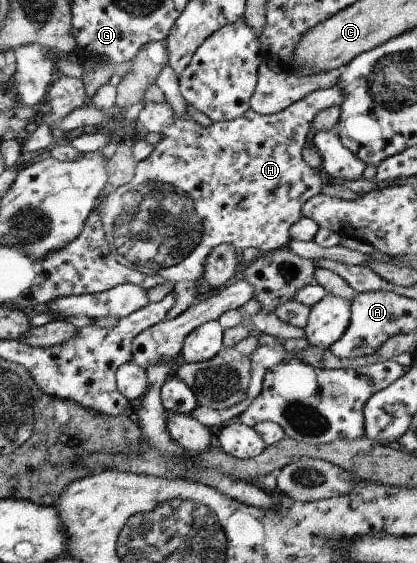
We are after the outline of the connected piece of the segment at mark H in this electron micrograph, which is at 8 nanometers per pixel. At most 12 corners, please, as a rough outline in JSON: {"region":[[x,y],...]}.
{"region":[[318,89],[202,127],[166,101],[103,202],[114,259],[202,283],[222,243],[286,248],[324,187]]}

